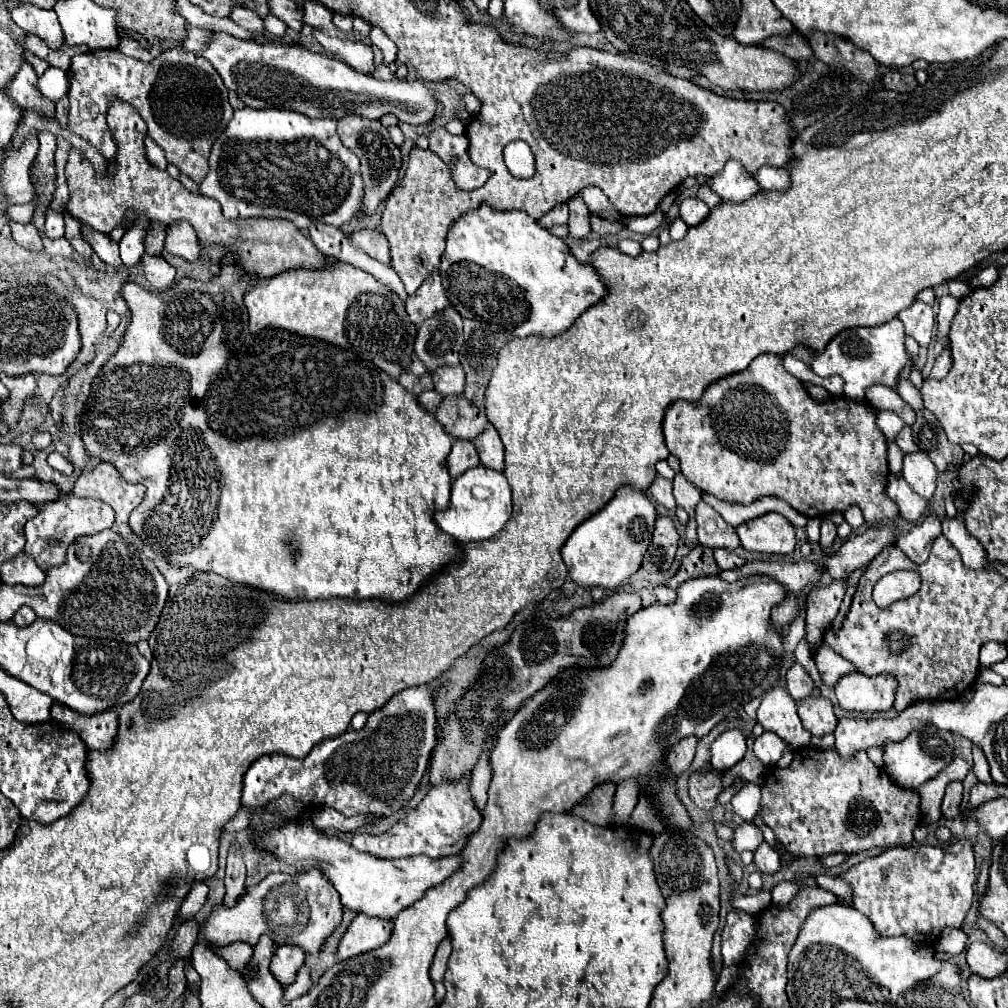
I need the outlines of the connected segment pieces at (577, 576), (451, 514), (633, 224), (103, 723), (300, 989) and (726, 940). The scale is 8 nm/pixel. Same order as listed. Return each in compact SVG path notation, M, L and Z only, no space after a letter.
M621 486L617 490L617 494L599 510L595 512L589 520L583 520L573 534L567 538L567 542L561 548L561 556L563 562L569 570L569 578L583 588L605 588L605 590L615 590L617 586L621 586L629 576L633 576L639 566L641 560L651 544L651 534L653 534L653 526L655 526L655 506L651 504L651 500L645 496L645 492L639 490L631 490L629 486Z
M479 464L477 468L471 468L453 480L451 504L447 510L435 514L435 522L443 532L453 536L461 544L481 542L493 538L507 524L507 520L511 518L511 510L511 488L505 474Z
M655 210L655 212L649 214L649 216L633 216L633 218L625 218L625 226L627 226L629 230L633 230L633 232L639 232L639 234L649 236L651 232L655 232L655 230L661 226L663 218L665 218L665 214L663 214L661 210Z
M55 702L51 708L51 718L61 726L75 730L89 750L109 752L109 748L113 748L115 744L115 736L119 730L117 710L105 710L101 714L87 716Z
M303 964L303 966L297 970L297 978L295 978L295 982L293 982L291 986L287 986L287 988L285 988L283 1004L291 1002L293 998L299 998L299 996L307 994L309 986L311 986L311 974L309 974L309 968L307 968L307 964Z
M731 910L727 914L727 924L721 932L721 954L723 964L733 966L743 960L749 942L755 934L755 920L751 914L741 910Z

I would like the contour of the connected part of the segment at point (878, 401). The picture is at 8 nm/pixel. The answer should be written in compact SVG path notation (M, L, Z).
M871 386L867 390L867 400L875 408L879 408L879 410L891 410L891 412L895 412L907 426L911 426L915 422L913 408L893 388L887 388L887 386Z

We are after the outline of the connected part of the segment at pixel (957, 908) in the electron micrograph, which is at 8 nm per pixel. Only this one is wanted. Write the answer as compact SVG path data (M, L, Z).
M967 838L947 846L887 848L883 854L861 860L841 874L853 886L853 906L865 914L883 936L907 936L931 946L943 928L961 928L973 904L975 854Z

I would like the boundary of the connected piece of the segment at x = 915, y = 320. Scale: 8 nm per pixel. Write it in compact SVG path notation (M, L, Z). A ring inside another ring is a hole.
M915 300L907 310L901 310L899 320L905 324L907 334L913 336L919 346L923 348L929 346L935 328L935 316L931 306L927 306L921 300Z

